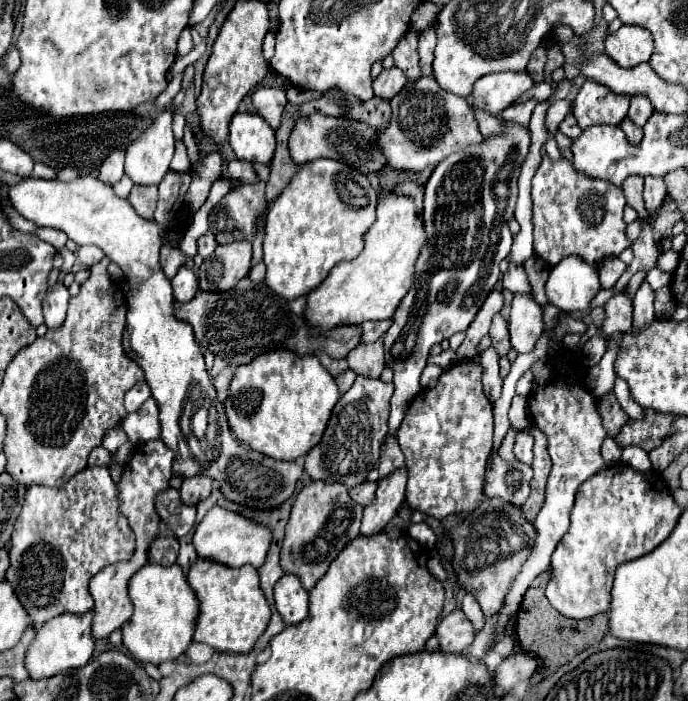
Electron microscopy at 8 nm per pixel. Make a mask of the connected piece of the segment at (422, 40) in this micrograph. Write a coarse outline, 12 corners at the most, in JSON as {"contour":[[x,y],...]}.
{"contour":[[435,29],[419,33],[421,75],[431,75]]}

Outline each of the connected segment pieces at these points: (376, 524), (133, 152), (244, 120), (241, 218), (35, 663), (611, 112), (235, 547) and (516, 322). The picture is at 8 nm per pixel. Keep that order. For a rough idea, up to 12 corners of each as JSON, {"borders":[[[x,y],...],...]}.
{"borders":[[[399,467],[377,485],[365,507],[361,533],[387,527],[405,501],[407,469]],[[175,95],[147,131],[127,147],[125,173],[159,185],[173,157]],[[235,113],[237,159],[269,165],[275,131],[255,113]],[[265,183],[233,187],[209,213],[217,243],[249,239]],[[95,611],[47,621],[29,645],[29,677],[91,661]],[[587,79],[575,105],[581,129],[619,125],[629,99]],[[213,507],[197,525],[201,559],[259,569],[271,531]],[[515,295],[509,317],[517,353],[543,333],[543,307]]]}

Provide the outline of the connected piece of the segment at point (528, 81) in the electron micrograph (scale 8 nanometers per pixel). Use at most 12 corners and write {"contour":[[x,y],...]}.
{"contour":[[529,73],[481,77],[469,105],[501,115],[533,79]]}

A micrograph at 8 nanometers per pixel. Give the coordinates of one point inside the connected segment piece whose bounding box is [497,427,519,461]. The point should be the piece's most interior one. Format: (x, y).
(505, 451)

